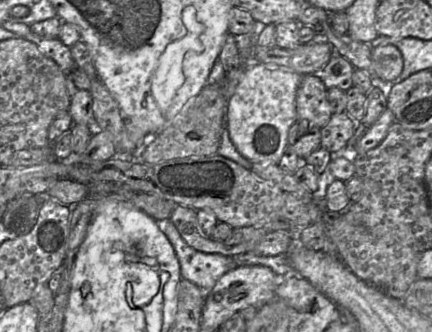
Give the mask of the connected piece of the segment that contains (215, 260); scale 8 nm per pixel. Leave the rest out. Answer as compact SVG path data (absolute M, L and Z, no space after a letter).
M170 219L156 220L172 244L180 263L181 278L210 292L221 276L236 266L233 256L204 253L189 246Z

